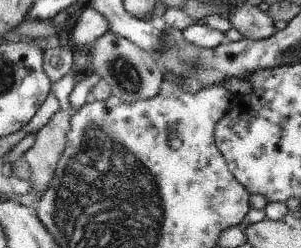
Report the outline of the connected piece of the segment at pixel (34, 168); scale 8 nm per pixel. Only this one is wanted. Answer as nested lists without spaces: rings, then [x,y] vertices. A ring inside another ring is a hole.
[[[61,108],[49,119],[43,128],[36,132],[35,142],[23,154],[25,160],[27,160],[31,167],[31,178],[29,178],[29,183],[31,184],[30,193],[37,195],[37,199],[40,199],[47,188],[49,188],[49,183],[57,168],[57,162],[59,162],[65,146],[67,146],[67,132],[69,130],[70,116],[67,114],[67,111]]]

